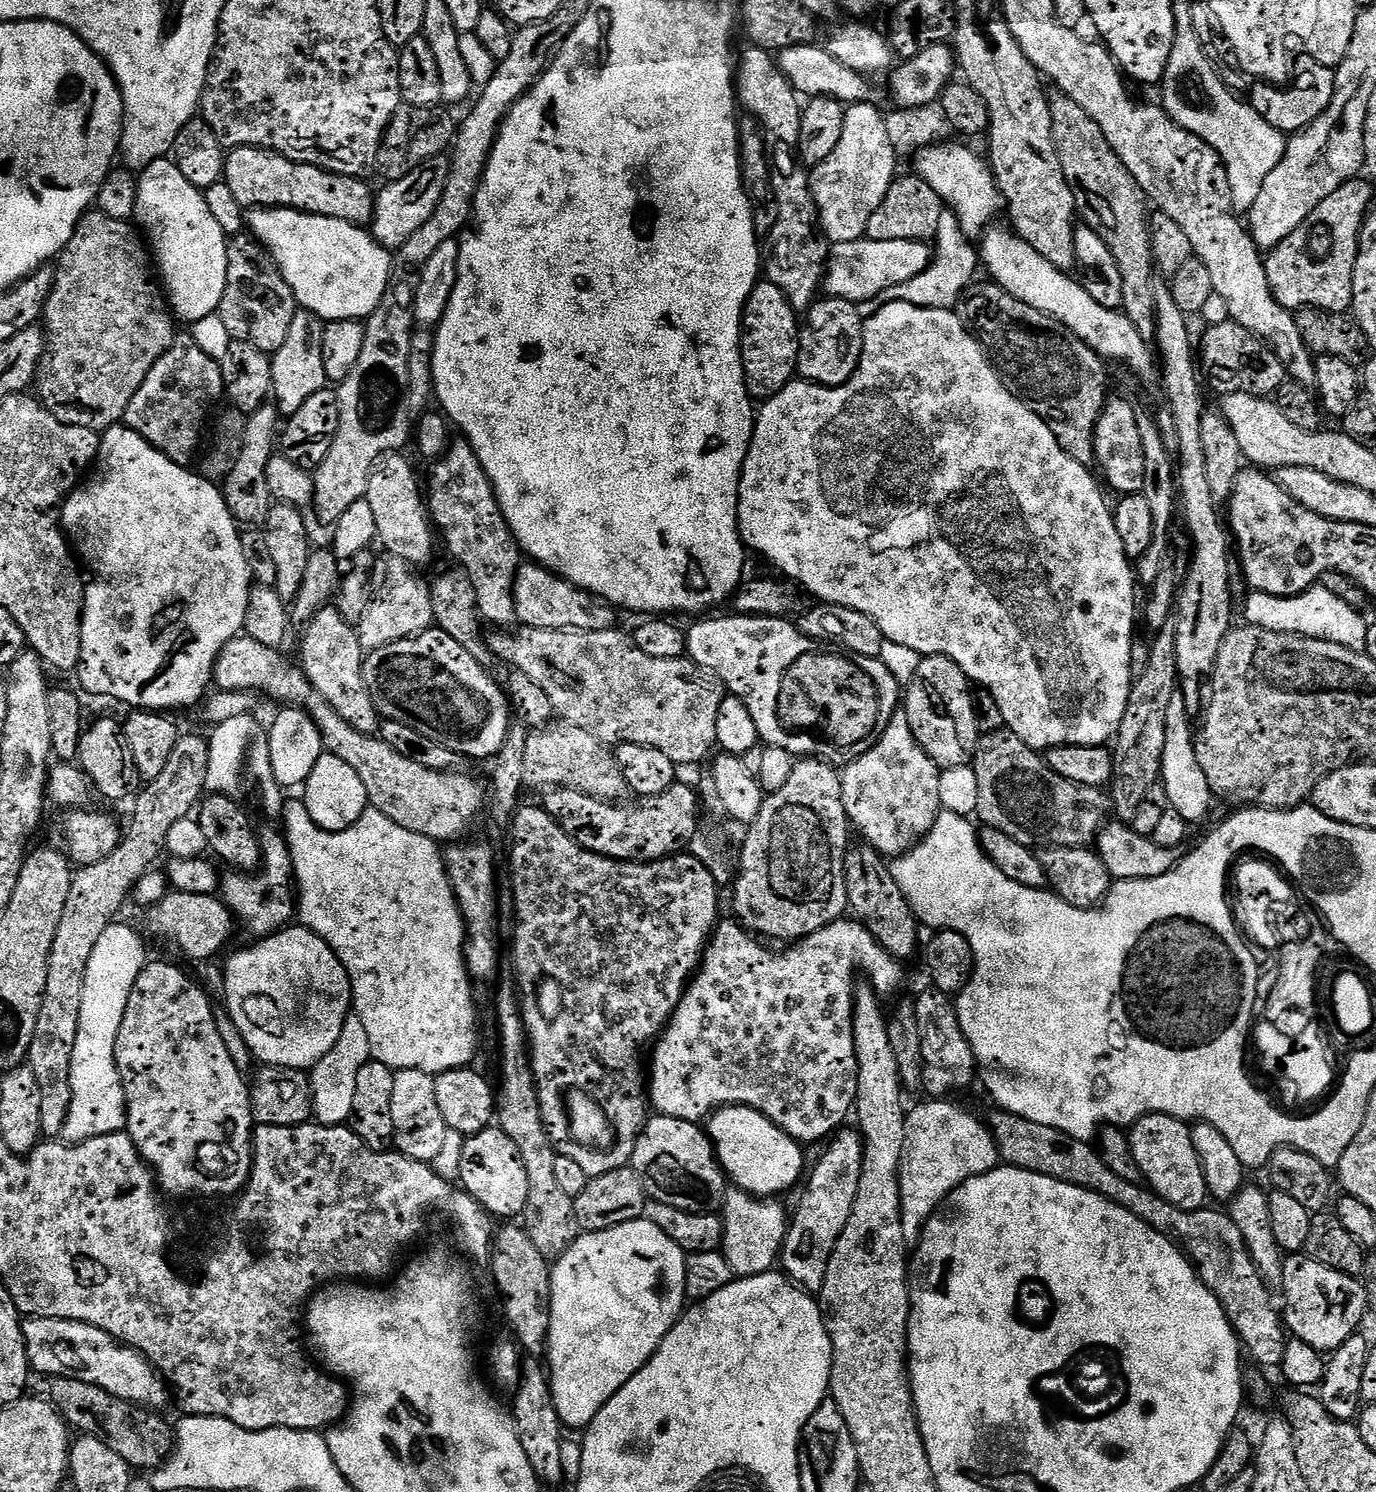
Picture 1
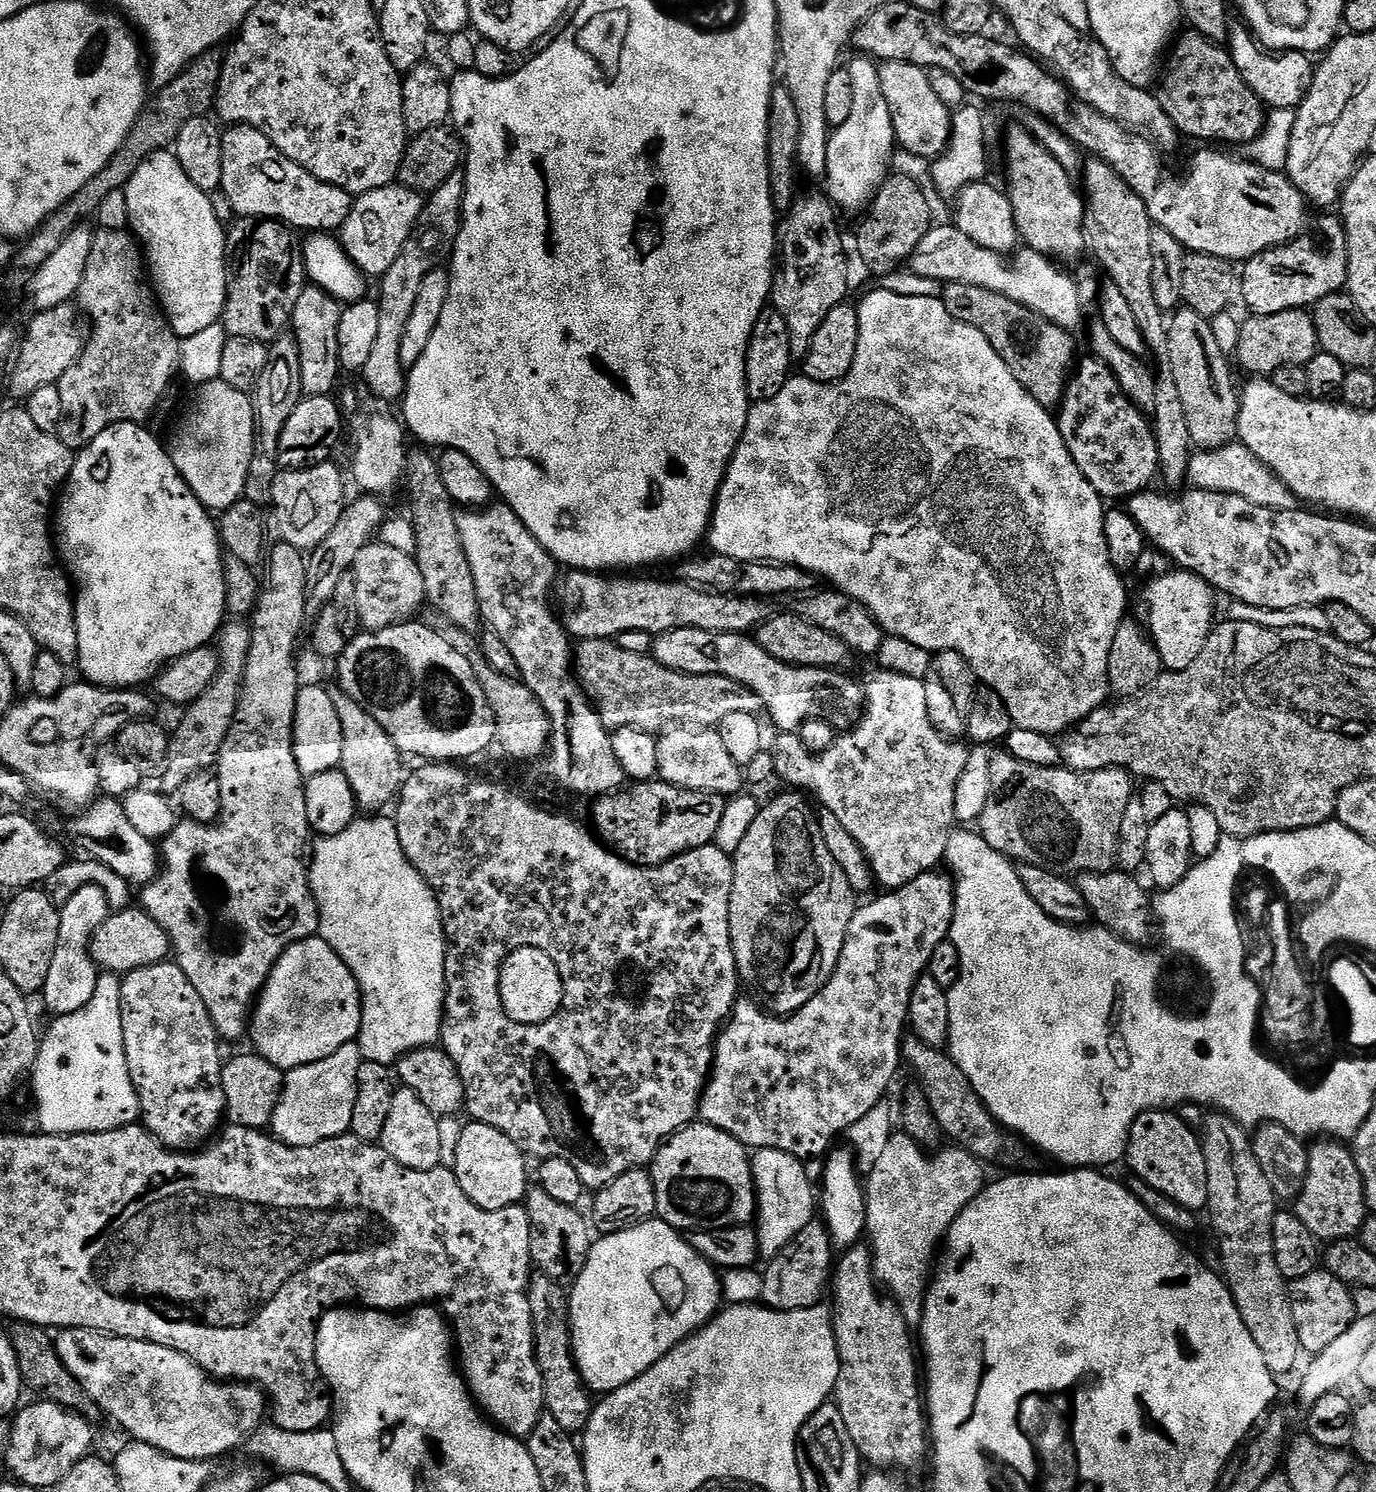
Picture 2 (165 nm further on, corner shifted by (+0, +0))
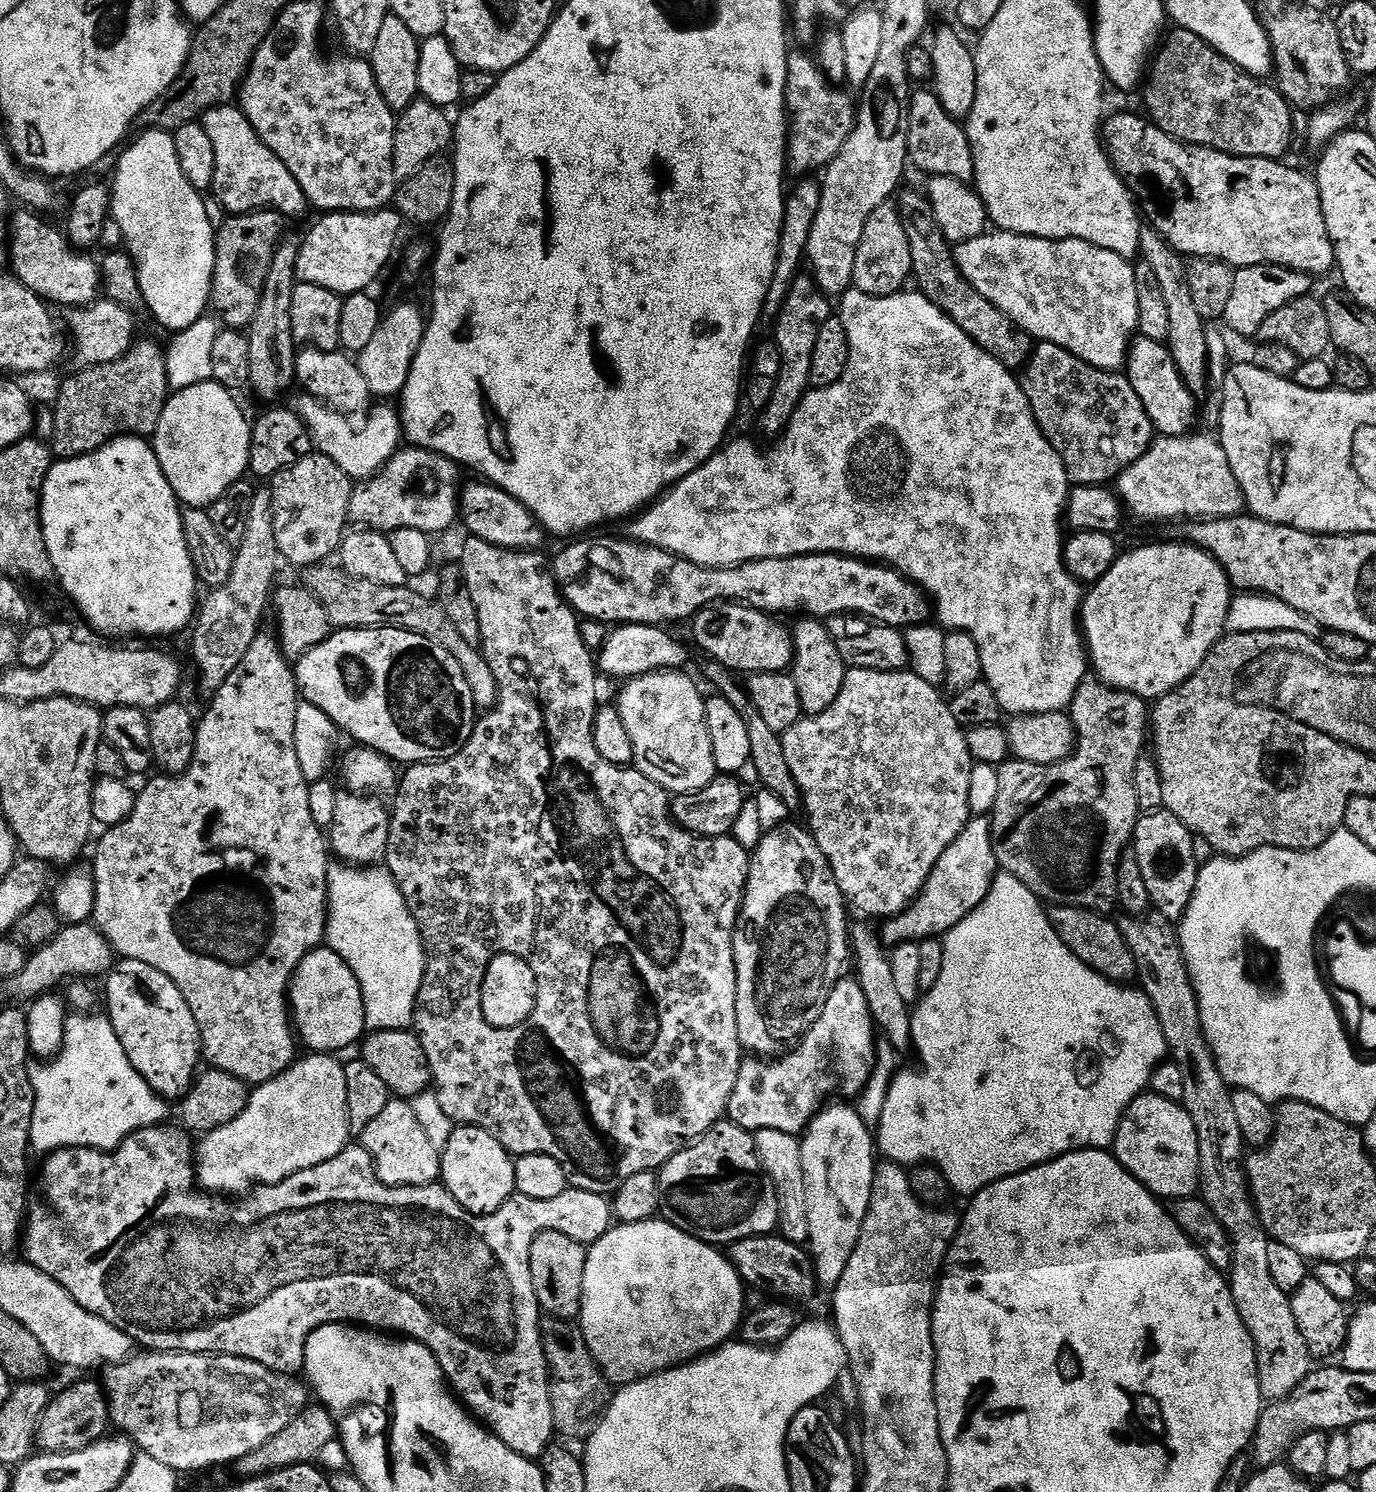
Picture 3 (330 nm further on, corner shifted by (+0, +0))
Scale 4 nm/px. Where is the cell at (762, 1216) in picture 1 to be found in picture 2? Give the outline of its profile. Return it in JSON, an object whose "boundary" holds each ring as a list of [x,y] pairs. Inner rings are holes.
{"boundary":[[[758,1148],[751,1153],[750,1159],[752,1161],[752,1184],[756,1188],[756,1218],[754,1221],[756,1237],[761,1257],[771,1258],[782,1250],[786,1250],[786,1246],[790,1246],[790,1242],[794,1242],[794,1238],[798,1238],[803,1227],[807,1226],[817,1215],[818,1192],[814,1183],[806,1178],[805,1161],[799,1156],[786,1154],[777,1148]]]}

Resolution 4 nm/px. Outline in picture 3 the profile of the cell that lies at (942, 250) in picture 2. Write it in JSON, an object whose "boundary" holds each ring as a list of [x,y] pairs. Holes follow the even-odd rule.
{"boundary":[[[999,230],[985,231],[983,236],[970,238],[966,242],[955,245],[954,255],[957,270],[962,274],[962,278],[966,278],[966,282],[970,282],[973,290],[978,294],[982,294],[982,298],[986,298],[986,302],[998,306],[998,310],[1002,310],[1002,314],[1006,314],[1006,318],[1013,320],[1023,332],[1027,332],[1033,341],[1062,346],[1062,350],[1074,354],[1082,362],[1107,372],[1115,372],[1125,367],[1128,358],[1128,347],[1131,346],[1138,332],[1138,286],[1136,285],[1136,270],[1132,260],[1114,254],[1114,250],[1102,250],[1090,242],[1047,240],[1046,238],[1034,238],[1033,236],[1019,236],[1013,232]]]}

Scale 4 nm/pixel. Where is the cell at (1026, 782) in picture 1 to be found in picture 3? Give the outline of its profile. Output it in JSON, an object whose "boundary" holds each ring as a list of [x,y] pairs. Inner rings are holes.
{"boundary":[[[1085,678],[1074,694],[1070,705],[1070,715],[1072,725],[1076,727],[1076,749],[1072,751],[1072,755],[1068,759],[1057,764],[1027,764],[1021,760],[1010,758],[997,767],[998,796],[990,813],[994,854],[997,865],[1003,871],[1009,872],[1014,878],[1018,878],[1018,882],[1025,884],[1035,896],[1040,897],[1041,901],[1052,906],[1061,904],[1062,906],[1085,908],[1090,912],[1108,914],[1111,913],[1111,908],[1117,907],[1120,860],[1133,843],[1136,834],[1136,821],[1142,815],[1138,806],[1138,794],[1134,794],[1134,766],[1138,766],[1140,757],[1146,752],[1146,741],[1150,736],[1150,704],[1141,696],[1135,696],[1129,692],[1111,688],[1109,684],[1103,684],[1099,678]]]}

